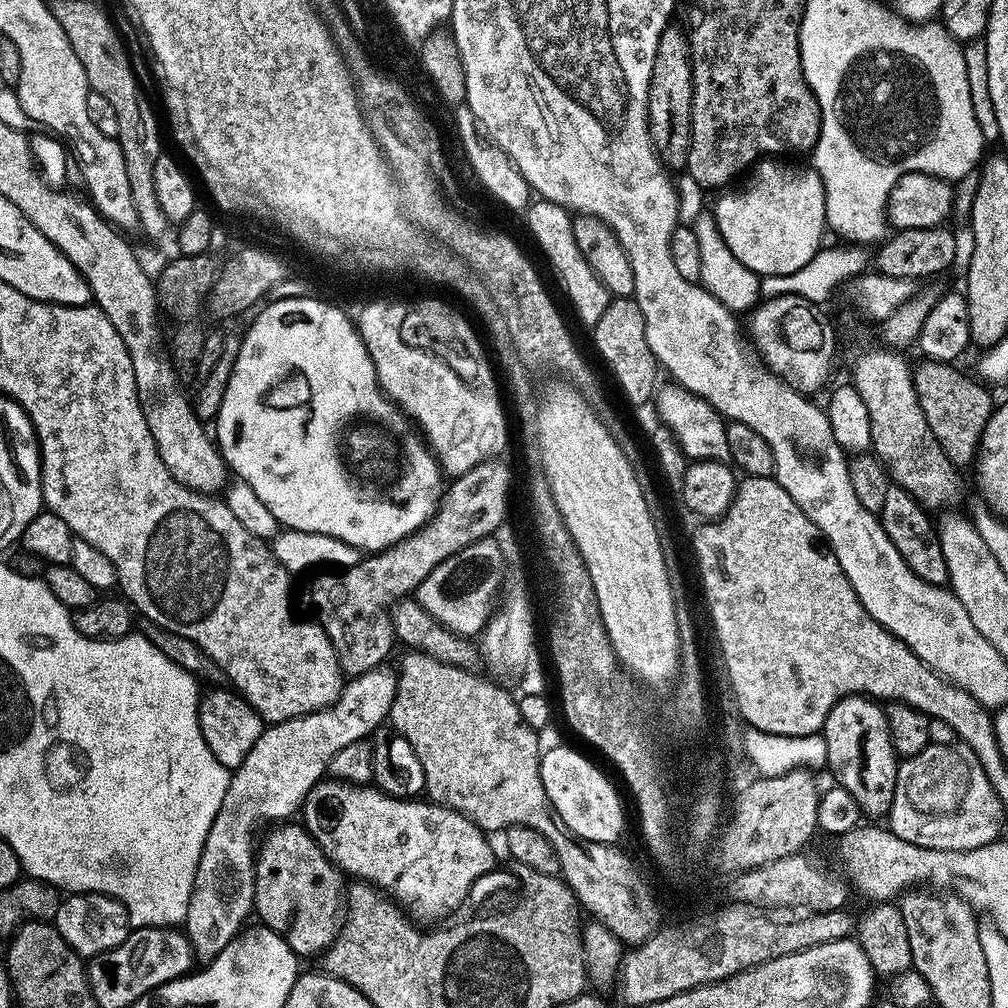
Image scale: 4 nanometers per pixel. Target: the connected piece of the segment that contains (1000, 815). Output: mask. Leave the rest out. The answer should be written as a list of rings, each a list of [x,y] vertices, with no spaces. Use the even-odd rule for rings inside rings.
[[[959,742],[946,746],[929,744],[918,754],[903,757],[899,761],[894,798],[886,817],[890,831],[898,838],[923,848],[969,852],[978,846],[986,846],[994,840],[1001,839],[1000,827],[1004,824],[1004,816],[1006,810],[1001,806],[998,796],[994,794],[994,788],[990,786],[990,780],[982,770],[982,762],[978,762],[970,746]]]

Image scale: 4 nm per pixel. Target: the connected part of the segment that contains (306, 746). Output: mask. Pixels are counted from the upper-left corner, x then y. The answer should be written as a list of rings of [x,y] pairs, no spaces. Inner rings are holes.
[[[381,666],[367,671],[357,677],[351,677],[343,690],[331,705],[321,708],[310,715],[284,720],[278,724],[265,727],[246,756],[242,766],[236,768],[229,777],[226,795],[214,822],[211,823],[210,833],[206,836],[202,854],[199,856],[198,869],[195,870],[194,886],[190,890],[190,902],[186,910],[183,927],[192,943],[192,951],[201,961],[207,962],[217,956],[228,943],[241,935],[245,927],[244,919],[253,915],[255,902],[255,840],[254,830],[256,820],[268,820],[270,824],[291,819],[295,811],[301,809],[309,790],[325,775],[327,766],[333,760],[334,754],[343,747],[352,745],[354,741],[367,739],[381,727],[391,715],[394,694],[396,693],[396,675],[393,669]]]

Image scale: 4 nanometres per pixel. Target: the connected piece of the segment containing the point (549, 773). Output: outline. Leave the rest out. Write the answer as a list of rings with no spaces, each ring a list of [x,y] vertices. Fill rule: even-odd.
[[[552,748],[540,758],[542,786],[554,810],[581,840],[616,844],[624,832],[624,808],[616,788],[583,756],[572,748]]]

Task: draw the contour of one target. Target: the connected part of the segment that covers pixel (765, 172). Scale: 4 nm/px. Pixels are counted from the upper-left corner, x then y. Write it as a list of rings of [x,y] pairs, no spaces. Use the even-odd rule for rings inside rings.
[[[780,158],[761,159],[751,169],[752,177],[741,188],[720,194],[725,196],[717,198],[716,212],[714,211],[718,230],[734,258],[738,258],[738,262],[761,277],[788,275],[802,269],[821,249],[820,239],[826,233],[826,198],[822,178],[816,173],[815,167],[799,168],[796,164],[783,164],[782,161],[784,160]]]

